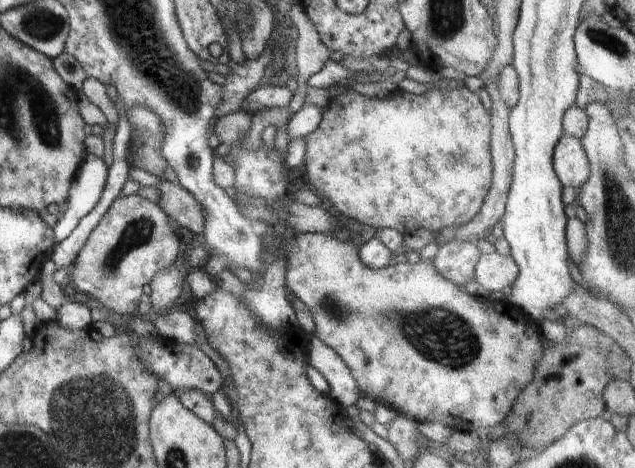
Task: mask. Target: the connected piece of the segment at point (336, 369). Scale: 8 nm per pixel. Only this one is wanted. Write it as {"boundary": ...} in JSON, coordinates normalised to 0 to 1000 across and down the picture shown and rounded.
{"boundary":[[[483,718],[485,748],[488,748],[488,782],[494,782],[510,806],[520,827],[518,844],[545,872],[556,863],[564,846],[561,812],[539,765],[518,739],[507,735],[496,718]]]}

